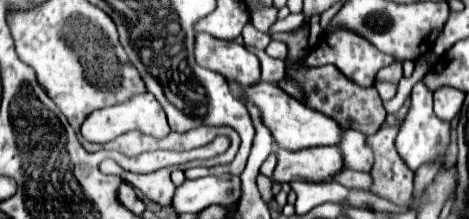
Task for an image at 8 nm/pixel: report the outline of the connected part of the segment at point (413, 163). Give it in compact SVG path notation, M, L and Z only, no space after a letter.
M418 82L412 88L410 94L410 110L404 118L404 122L400 124L400 132L396 136L396 150L402 156L402 160L406 162L406 166L410 170L418 170L422 164L434 162L434 158L446 155L447 148L450 144L450 122L440 120L434 114L433 93L426 88L424 82Z

